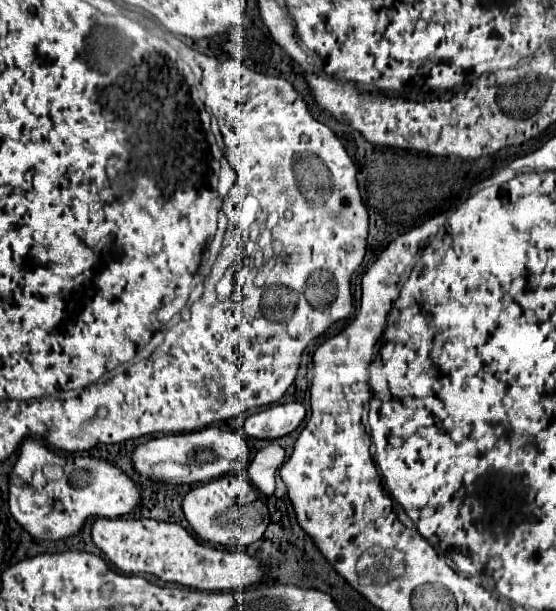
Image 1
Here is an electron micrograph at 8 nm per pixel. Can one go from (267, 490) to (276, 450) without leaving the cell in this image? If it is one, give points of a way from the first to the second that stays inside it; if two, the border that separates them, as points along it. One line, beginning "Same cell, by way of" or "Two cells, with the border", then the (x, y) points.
Same cell, by way of (259, 475)

